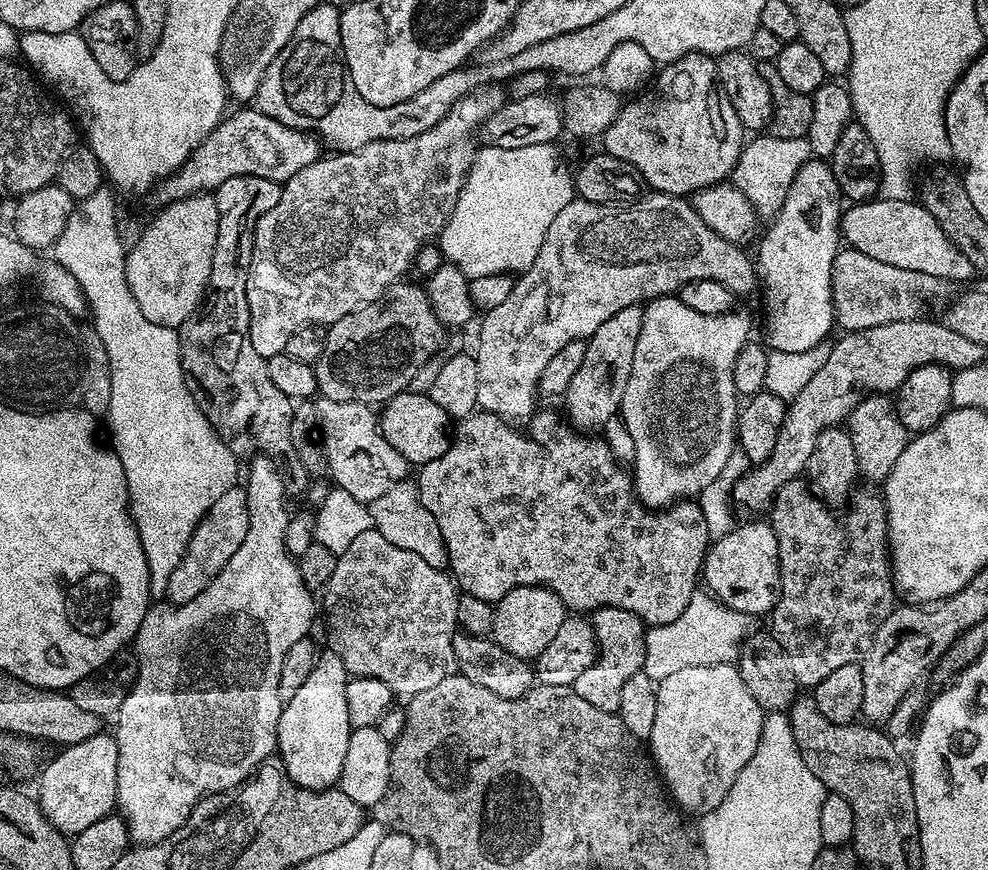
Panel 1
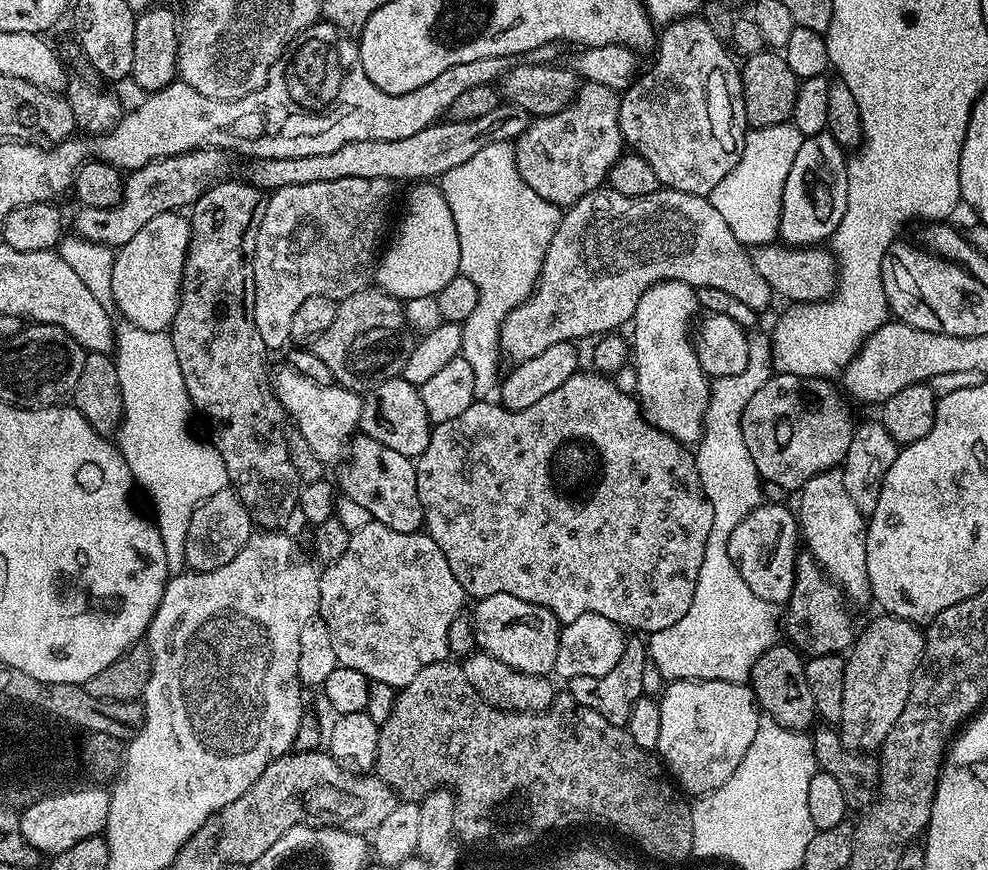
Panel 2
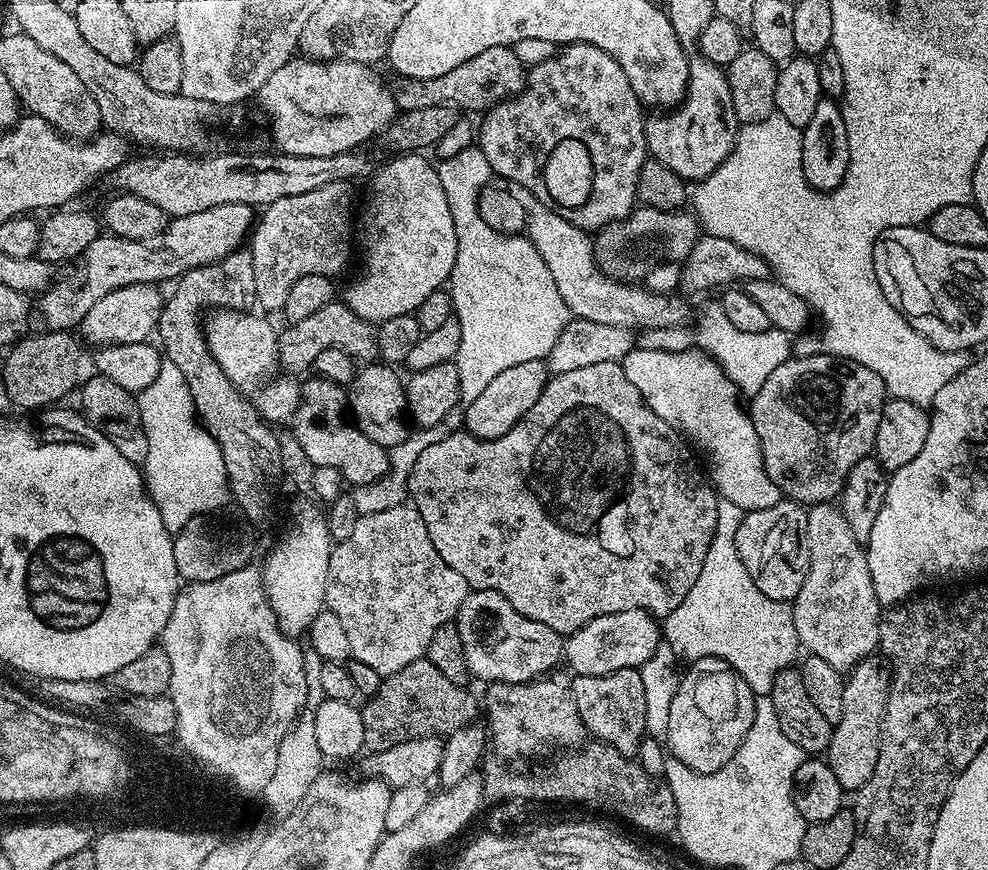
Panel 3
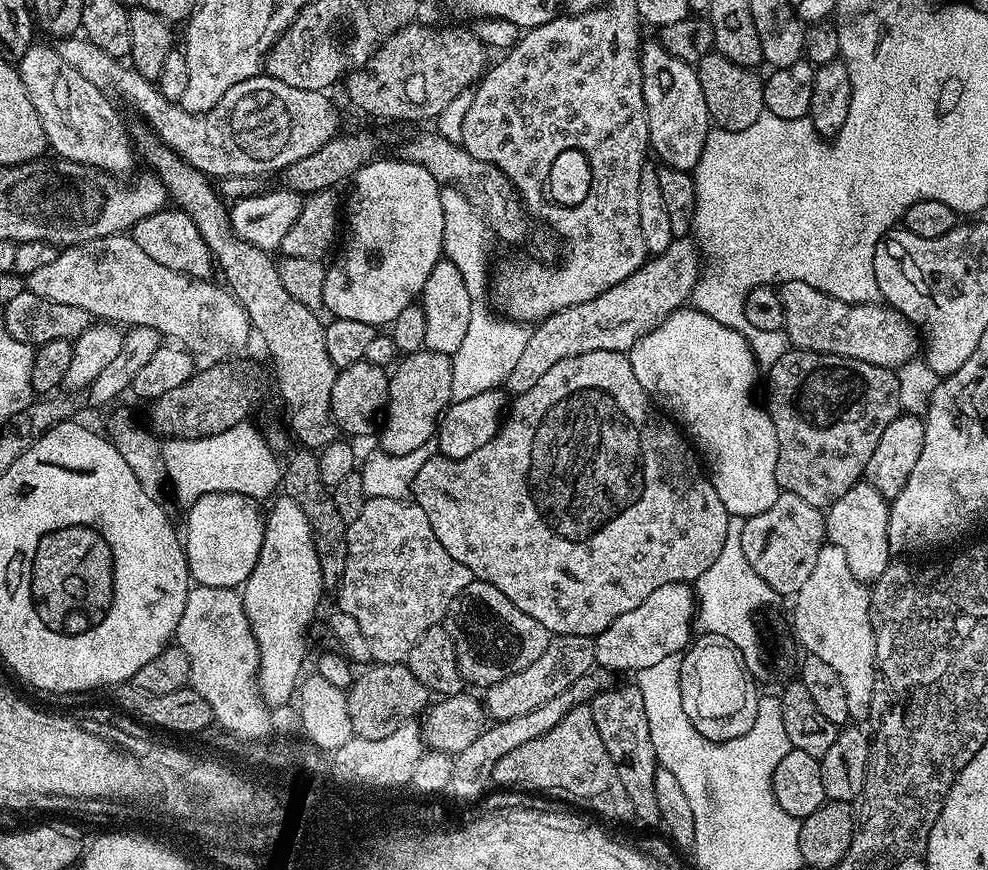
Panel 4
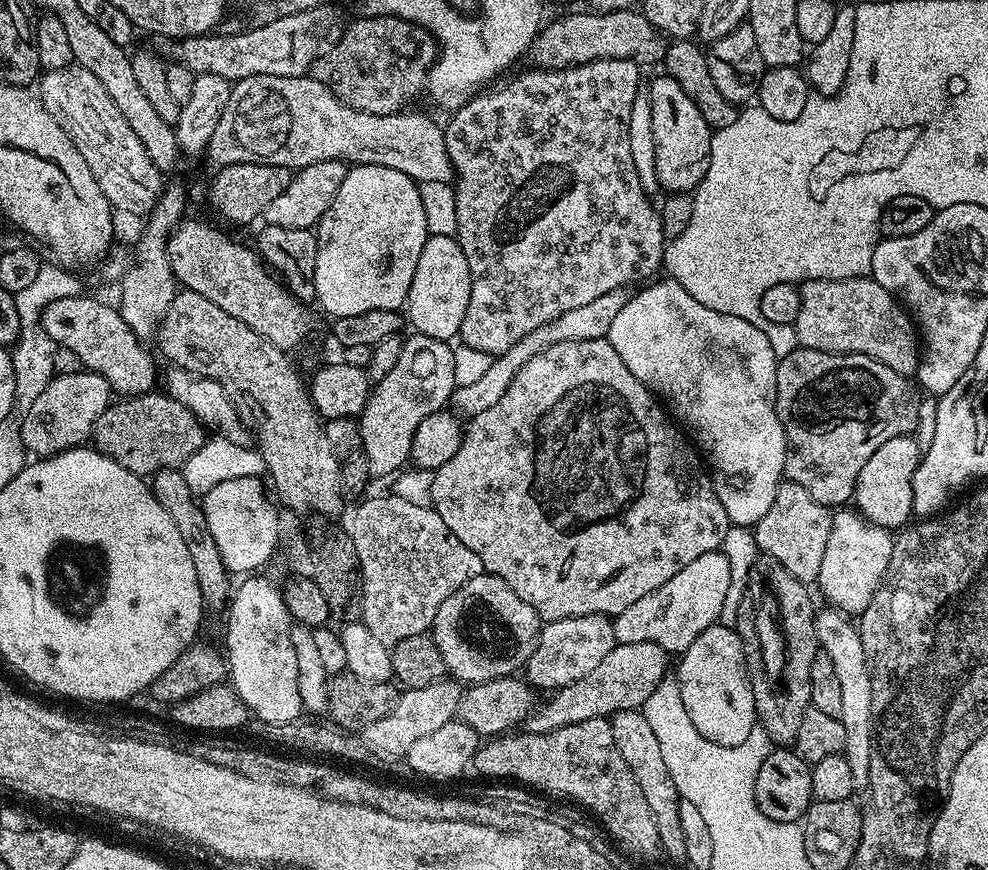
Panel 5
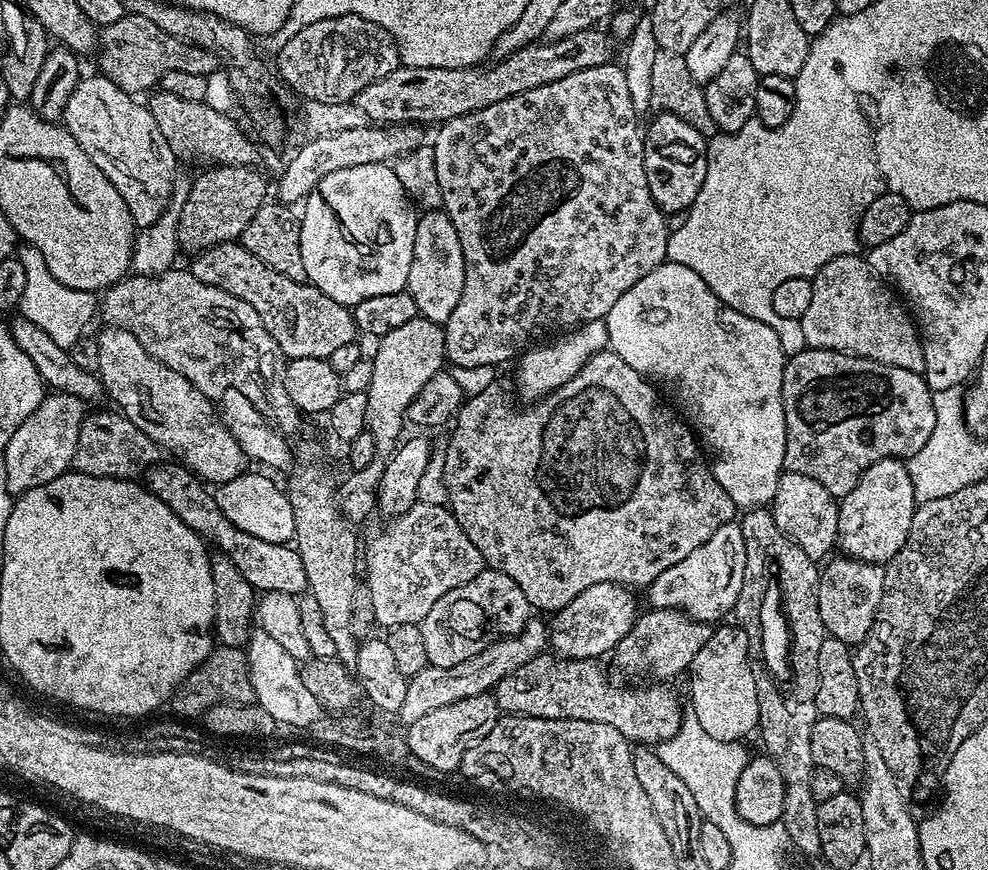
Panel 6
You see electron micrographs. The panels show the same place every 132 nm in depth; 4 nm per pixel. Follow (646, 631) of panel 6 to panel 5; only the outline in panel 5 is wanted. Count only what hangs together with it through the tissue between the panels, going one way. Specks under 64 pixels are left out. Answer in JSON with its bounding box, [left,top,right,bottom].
[525,643,669,733]

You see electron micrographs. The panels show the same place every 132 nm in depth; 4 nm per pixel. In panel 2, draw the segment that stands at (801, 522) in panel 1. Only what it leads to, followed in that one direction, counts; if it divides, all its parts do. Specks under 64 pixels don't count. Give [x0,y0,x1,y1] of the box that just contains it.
[782,554,854,658]

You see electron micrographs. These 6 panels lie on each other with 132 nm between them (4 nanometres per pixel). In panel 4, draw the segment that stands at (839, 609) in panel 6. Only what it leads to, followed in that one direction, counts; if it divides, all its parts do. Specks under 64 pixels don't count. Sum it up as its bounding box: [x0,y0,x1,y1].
[824,482,893,582]

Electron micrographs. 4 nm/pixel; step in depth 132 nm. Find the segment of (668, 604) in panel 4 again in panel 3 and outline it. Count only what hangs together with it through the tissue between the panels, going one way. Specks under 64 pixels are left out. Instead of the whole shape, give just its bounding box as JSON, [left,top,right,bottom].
[563,608,662,676]

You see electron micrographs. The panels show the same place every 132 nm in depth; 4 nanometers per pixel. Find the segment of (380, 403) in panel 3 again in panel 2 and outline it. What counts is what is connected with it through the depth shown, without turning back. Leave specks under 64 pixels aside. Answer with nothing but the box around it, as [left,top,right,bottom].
[359,378,434,458]

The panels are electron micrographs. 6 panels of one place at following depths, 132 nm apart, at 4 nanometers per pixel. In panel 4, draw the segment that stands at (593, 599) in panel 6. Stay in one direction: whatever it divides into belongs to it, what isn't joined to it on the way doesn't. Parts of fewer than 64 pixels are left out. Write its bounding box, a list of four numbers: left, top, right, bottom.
[482,636,596,721]

